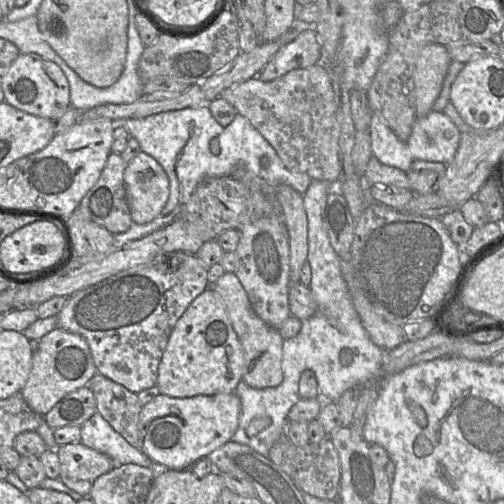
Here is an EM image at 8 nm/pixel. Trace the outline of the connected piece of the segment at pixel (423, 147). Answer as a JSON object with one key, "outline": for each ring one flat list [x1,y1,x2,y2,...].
{"outline":[[431,110,426,116,416,118,407,141,400,141,379,113,372,113,369,123,372,155,386,166,406,172,413,161,424,160,449,164,458,149,460,132,456,125,442,112]]}

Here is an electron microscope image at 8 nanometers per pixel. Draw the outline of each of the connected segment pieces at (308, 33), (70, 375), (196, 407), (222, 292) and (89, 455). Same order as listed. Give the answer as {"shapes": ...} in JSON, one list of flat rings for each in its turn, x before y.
{"shapes":[[[313,26,303,30,294,40,284,45,256,77,264,82,270,82,292,70,316,65,320,57,321,45]],[[56,328,38,340,29,377,20,393,31,410,44,416,66,394,87,386,96,373,87,341,78,334]],[[235,393,190,398,159,394,140,412,141,451,164,470,191,470,199,459,231,441,239,426,240,411,241,402]],[[225,272,209,288,217,292,224,301,232,326,242,344,244,350,242,381,255,389,279,386,283,381,281,362,284,340,278,330,268,326,256,315,246,291,234,273]],[[82,443,56,447,60,461,59,479,71,490,88,497,94,481,116,465,103,453]]]}

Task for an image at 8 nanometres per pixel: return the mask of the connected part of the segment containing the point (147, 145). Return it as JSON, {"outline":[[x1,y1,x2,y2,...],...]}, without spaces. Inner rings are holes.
{"outline":[[201,105,201,106,197,106,197,107,184,108,184,109,181,109,181,110,161,112,161,113,157,113,157,114,154,114,154,115,150,115,150,116,145,117,145,118,127,119,125,121,123,121,122,123,117,123,117,124,122,124,125,127,125,129,127,130,127,132,129,133,130,137,133,137,138,141,142,152,145,152,148,155,150,155,151,157,153,157,161,165,161,167,164,169,165,173,168,176,170,192,169,192,168,200,167,200,163,210,161,211,161,213,154,220,152,220,151,222,149,222,147,224,136,224,136,223,132,222,130,228,126,232,113,235,114,241,115,241,115,247,122,246,122,245,124,245,124,244,126,244,130,241,141,239,141,238,143,238,143,237,159,230,159,229,162,229,163,227,165,227,166,225,168,225,172,221,174,221,178,217,182,206,189,200,189,198,192,195,195,188,204,179,230,176,235,171,237,171,238,169,241,168,241,170,244,170,246,174,252,174,252,175,256,176,258,179,260,179,268,187,276,188,277,186,279,186,281,184,285,184,285,185,288,185,288,186,292,187,294,190,299,192,301,195,303,195,306,192,306,190,308,189,308,187,311,183,311,177,309,175,307,175,306,173,301,173,301,172,297,172,297,171,294,171,294,170,287,169,284,166,284,164,282,163,282,161,279,158,279,156,278,156,277,152,275,151,275,149,250,124,250,122,244,116,242,116,240,114,237,114,237,116,233,119,233,121,228,126,222,127,211,115,211,112,209,110,208,105],[264,155,268,156,268,158,270,160,270,164,269,164,268,167,263,167,260,163,260,159]]}

